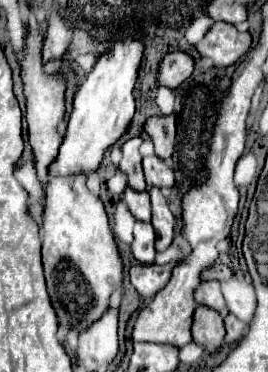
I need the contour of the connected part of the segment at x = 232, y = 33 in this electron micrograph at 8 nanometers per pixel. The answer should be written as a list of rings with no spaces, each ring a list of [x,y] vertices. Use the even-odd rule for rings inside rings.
[[[216,22],[196,48],[202,56],[214,60],[214,66],[230,66],[246,54],[250,44],[250,32],[238,32],[236,26],[228,22]]]

